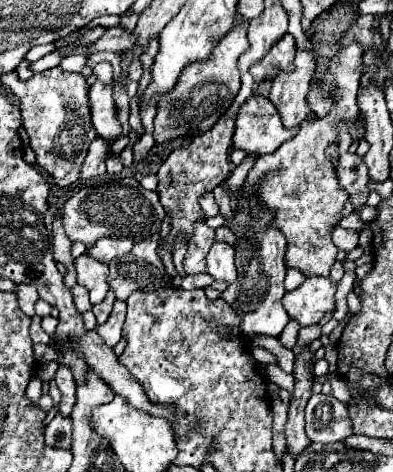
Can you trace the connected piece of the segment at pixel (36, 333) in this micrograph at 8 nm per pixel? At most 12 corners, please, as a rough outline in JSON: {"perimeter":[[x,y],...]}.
{"perimeter":[[41,318],[31,322],[31,338],[34,344],[49,344],[51,336],[43,332]]}

